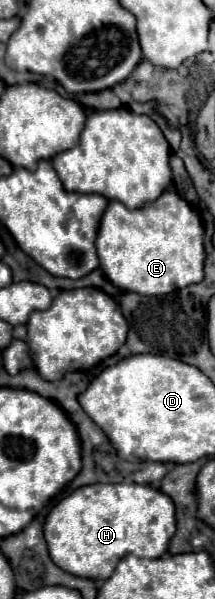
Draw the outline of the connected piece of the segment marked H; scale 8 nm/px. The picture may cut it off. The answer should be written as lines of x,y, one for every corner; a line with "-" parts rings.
95,483
79,487
61,499
45,519
45,541
53,563
71,575
87,579
107,579
119,559
127,555
140,559
165,555
173,533
175,507
169,495
151,485
137,483

